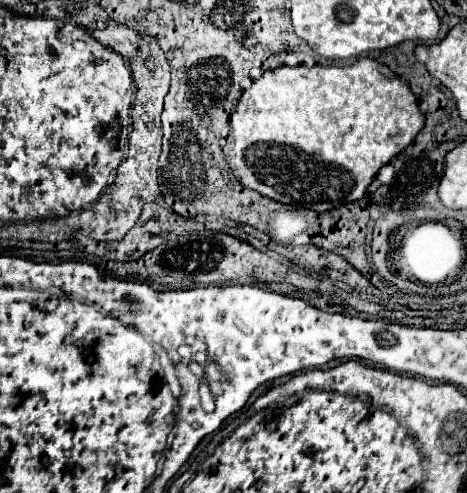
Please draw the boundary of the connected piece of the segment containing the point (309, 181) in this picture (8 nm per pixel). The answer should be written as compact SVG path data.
M363 57L349 67L297 65L265 71L243 91L229 125L231 133L225 139L223 155L241 185L279 203L329 211L363 199L375 173L415 139L425 117L419 111L417 97L395 73L375 59Z

